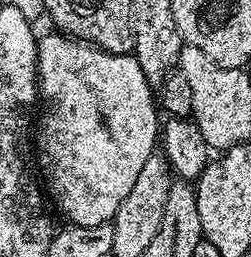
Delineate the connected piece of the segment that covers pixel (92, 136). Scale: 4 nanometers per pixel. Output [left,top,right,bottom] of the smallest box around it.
[35,31,159,227]

